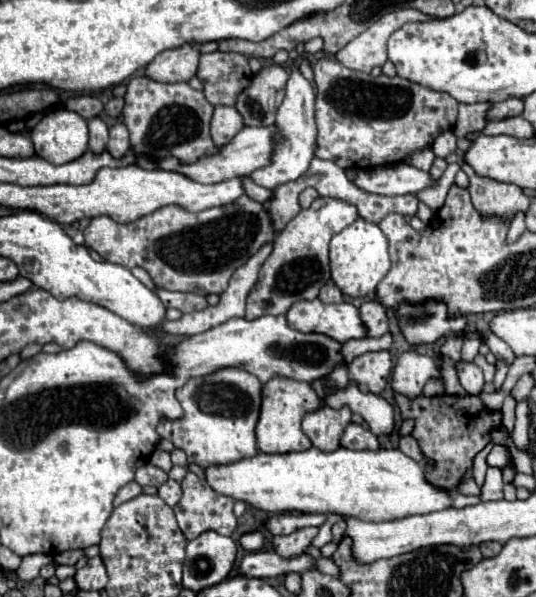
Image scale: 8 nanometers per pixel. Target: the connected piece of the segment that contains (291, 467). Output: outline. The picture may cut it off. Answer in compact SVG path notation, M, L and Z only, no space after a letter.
M316 447L298 453L282 453L274 455L274 493L262 493L262 453L242 459L232 465L212 465L206 469L208 485L232 499L250 503L252 507L266 513L286 513L286 511L302 511L302 513L338 513L344 517L356 517L362 521L392 521L404 519L416 513L432 513L440 509L448 509L452 505L450 491L442 487L434 487L426 481L424 467L404 455L400 449L378 449L378 451L354 451L340 447L332 453L324 453Z

